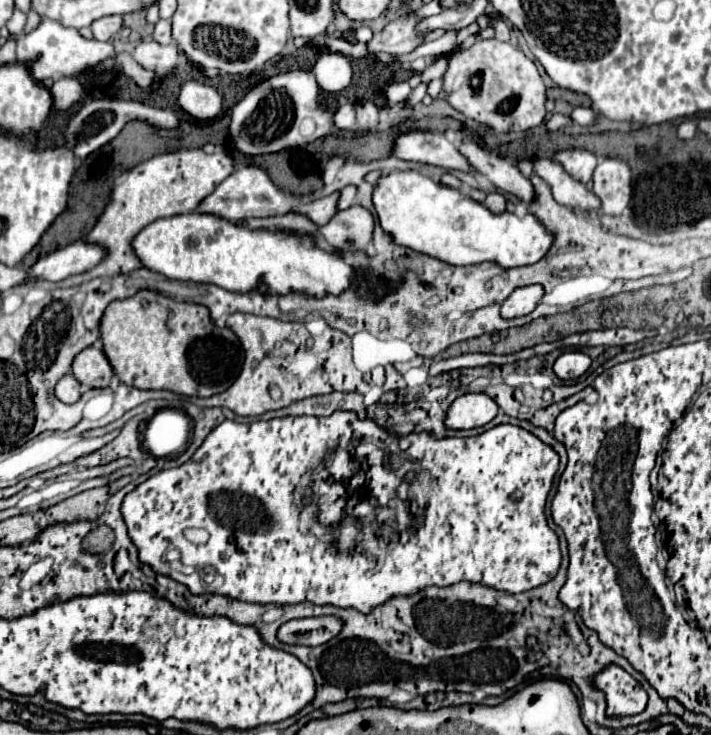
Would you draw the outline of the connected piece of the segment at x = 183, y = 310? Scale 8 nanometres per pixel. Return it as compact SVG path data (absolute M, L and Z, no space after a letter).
M139 290L131 298L111 302L101 320L101 340L105 344L103 350L91 346L79 352L73 360L75 378L89 388L107 388L115 370L117 378L123 384L139 388L139 390L171 390L181 396L207 398L207 396L225 392L237 380L243 368L243 360L245 360L243 346L239 338L235 336L235 332L229 328L217 328L211 322L205 306L177 302L153 290Z

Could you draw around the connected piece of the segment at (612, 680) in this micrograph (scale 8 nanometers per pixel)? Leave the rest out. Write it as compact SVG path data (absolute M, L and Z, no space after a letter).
M609 664L603 672L597 672L593 684L605 694L607 716L611 718L641 714L647 706L647 692L643 686L617 664Z

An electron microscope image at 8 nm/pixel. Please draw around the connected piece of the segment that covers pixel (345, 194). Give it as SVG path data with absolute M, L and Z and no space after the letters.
M352 185L346 186L340 191L338 206L337 206L339 211L345 210L353 205L352 201L356 196L356 192L357 188Z

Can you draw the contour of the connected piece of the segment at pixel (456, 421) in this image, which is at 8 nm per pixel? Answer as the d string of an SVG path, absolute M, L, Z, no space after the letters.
M463 394L447 410L445 424L451 430L477 428L491 422L497 410L497 404L487 394Z

